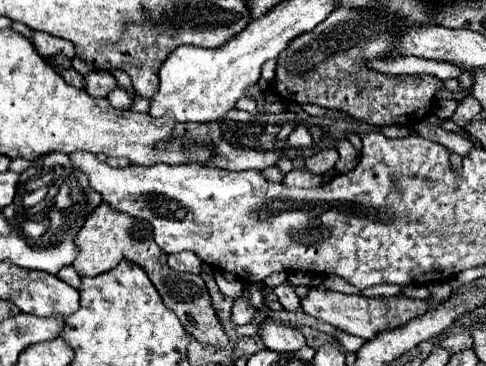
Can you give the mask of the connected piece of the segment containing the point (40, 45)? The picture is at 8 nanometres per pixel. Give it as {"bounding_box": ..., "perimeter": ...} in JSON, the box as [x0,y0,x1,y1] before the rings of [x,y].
{"bounding_box":[31,32,75,58],"perimeter":[[[33,32],[31,44],[35,46],[35,50],[37,50],[37,54],[41,58],[51,58],[55,54],[65,54],[67,58],[75,56],[75,48],[73,48],[73,44],[69,40],[55,38],[55,36],[45,34],[45,32]]]}

